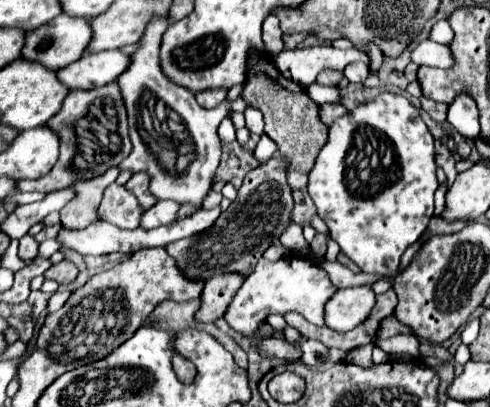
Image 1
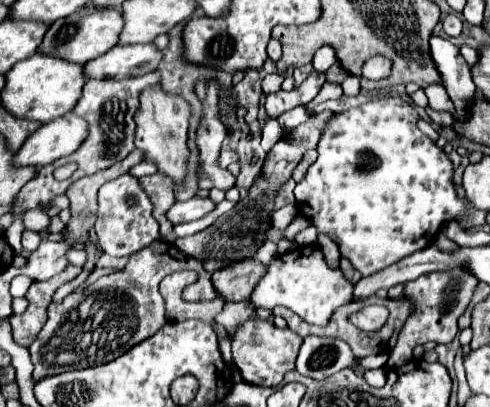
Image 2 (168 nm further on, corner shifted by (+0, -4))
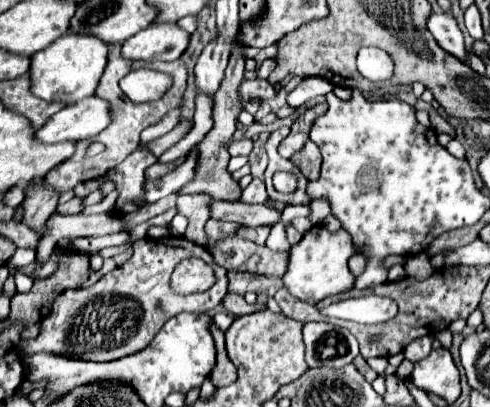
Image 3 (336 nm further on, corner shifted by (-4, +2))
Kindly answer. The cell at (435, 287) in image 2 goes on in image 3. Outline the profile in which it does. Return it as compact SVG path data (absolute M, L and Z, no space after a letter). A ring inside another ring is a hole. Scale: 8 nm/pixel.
M420 252L416 256L408 256L404 268L406 268L406 276L418 278L418 280L424 280L430 274L434 274L434 268L428 264L428 254L426 252Z

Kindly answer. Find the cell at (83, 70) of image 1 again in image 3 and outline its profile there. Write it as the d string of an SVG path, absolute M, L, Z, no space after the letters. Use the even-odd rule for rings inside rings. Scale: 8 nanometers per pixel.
M154 22L124 42L122 56L130 60L178 60L188 42L190 34L178 24Z

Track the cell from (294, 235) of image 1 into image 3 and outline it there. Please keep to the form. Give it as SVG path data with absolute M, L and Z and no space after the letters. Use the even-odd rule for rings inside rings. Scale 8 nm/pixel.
M312 200L310 202L310 220L312 224L324 222L324 218L330 214L330 204L326 200Z

